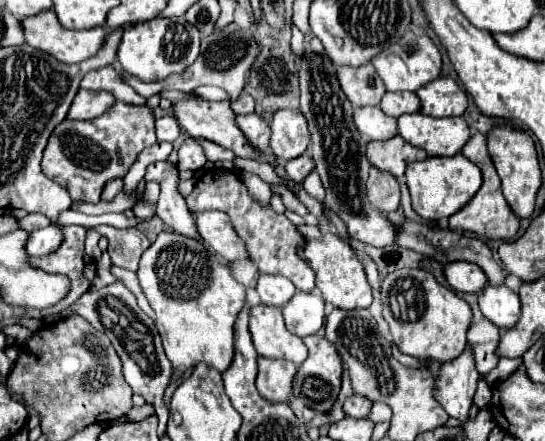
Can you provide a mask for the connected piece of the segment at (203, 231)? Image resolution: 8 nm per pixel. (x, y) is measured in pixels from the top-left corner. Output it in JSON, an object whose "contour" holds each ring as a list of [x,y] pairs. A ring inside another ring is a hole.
{"contour":[[[201,211],[193,213],[201,241],[221,255],[225,261],[247,259],[243,241],[237,237],[227,213],[223,211]]]}

